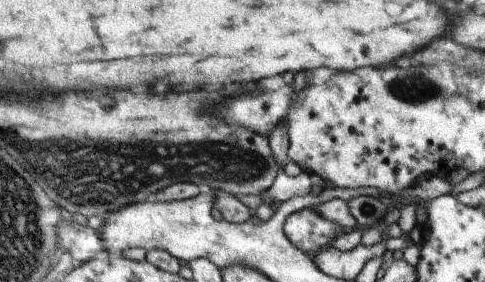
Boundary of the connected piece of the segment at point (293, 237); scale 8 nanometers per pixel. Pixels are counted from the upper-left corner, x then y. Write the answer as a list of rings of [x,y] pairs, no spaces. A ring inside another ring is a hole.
[[[312,207],[292,212],[283,224],[284,234],[292,246],[310,257],[328,246],[332,247],[331,242],[345,230],[338,223],[324,218]]]

